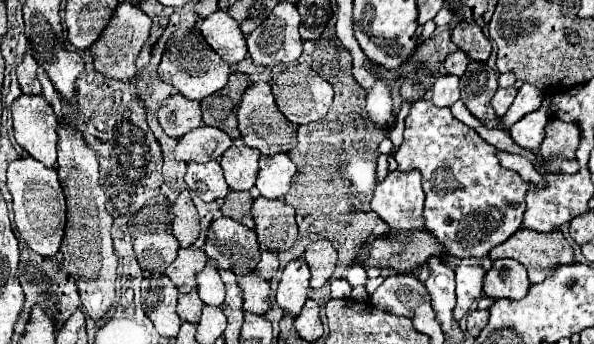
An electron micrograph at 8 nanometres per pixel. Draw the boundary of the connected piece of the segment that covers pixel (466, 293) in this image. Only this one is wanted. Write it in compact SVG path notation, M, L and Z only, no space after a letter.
M460 265L456 269L456 307L454 307L454 319L460 321L474 301L482 295L482 279L484 269L472 267L472 265Z

